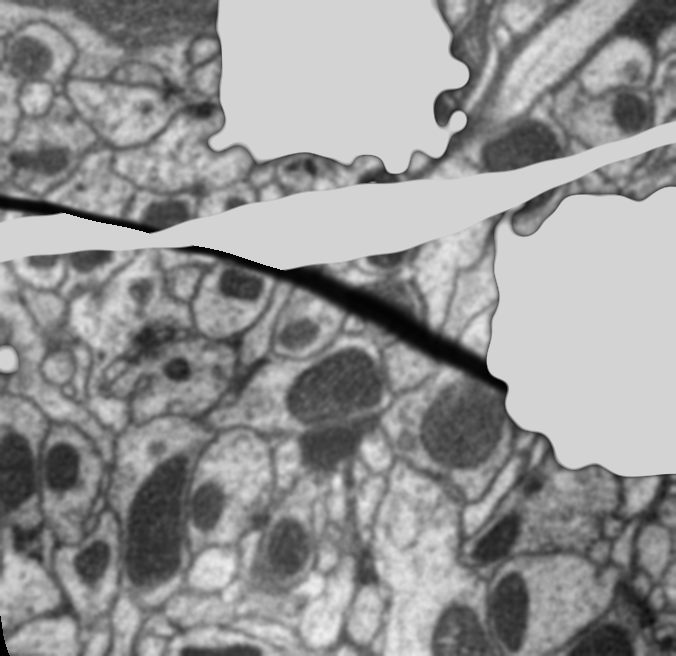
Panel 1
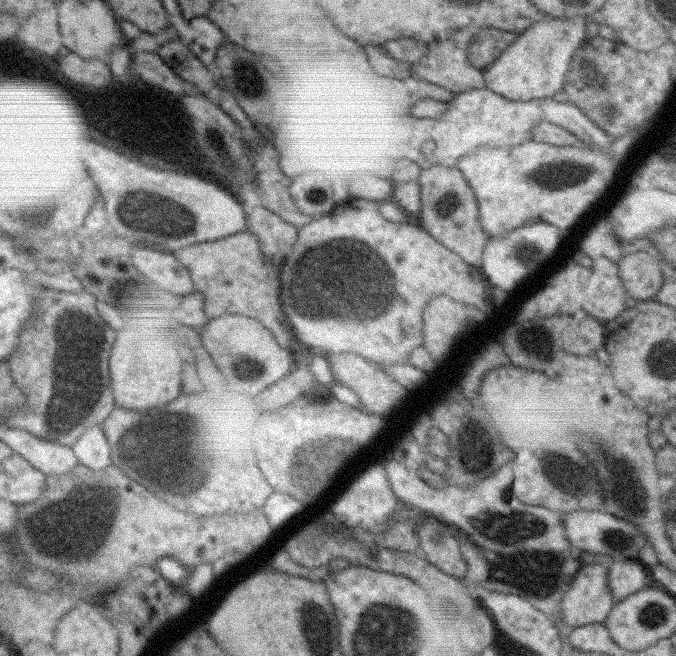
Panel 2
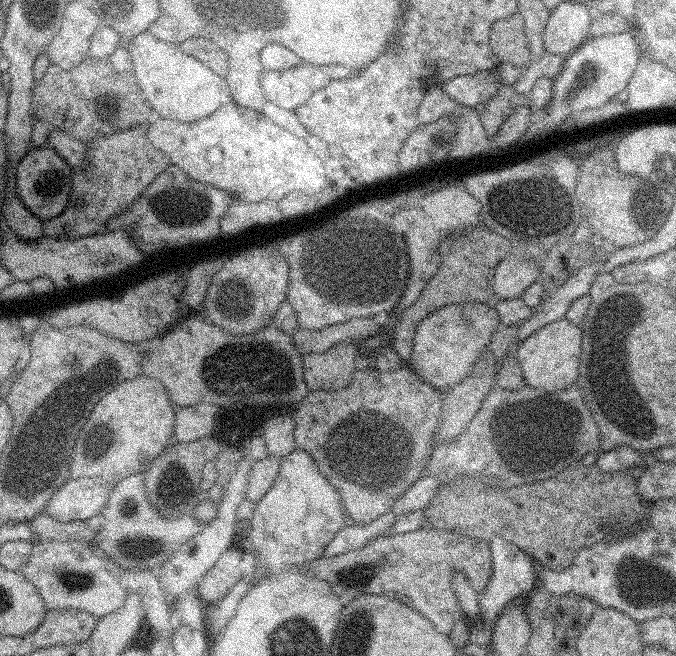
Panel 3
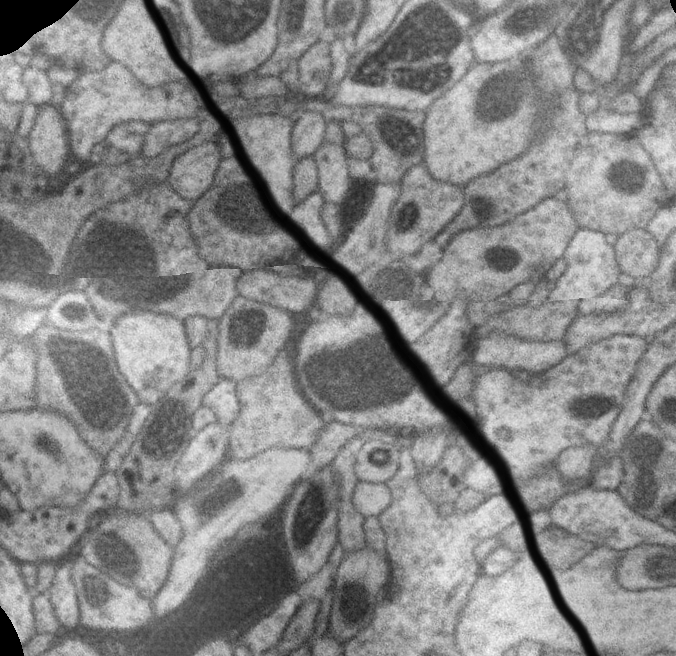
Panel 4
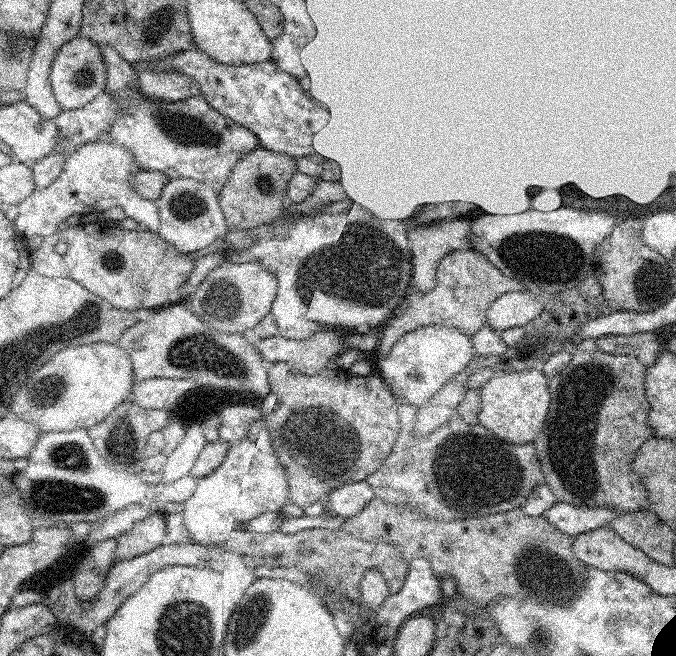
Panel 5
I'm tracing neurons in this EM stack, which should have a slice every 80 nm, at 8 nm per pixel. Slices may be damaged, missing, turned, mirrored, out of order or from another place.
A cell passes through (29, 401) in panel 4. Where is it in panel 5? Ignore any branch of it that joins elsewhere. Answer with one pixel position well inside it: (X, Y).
(667, 470)

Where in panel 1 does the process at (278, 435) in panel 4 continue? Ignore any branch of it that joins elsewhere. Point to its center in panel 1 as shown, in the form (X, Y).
(479, 287)

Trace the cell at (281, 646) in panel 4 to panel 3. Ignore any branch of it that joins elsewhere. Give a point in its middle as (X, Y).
(506, 102)

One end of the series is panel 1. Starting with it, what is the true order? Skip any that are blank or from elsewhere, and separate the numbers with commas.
1, 3, 5, 2, 4

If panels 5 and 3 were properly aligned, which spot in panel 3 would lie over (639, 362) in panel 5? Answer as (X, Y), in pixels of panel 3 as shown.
(655, 287)

